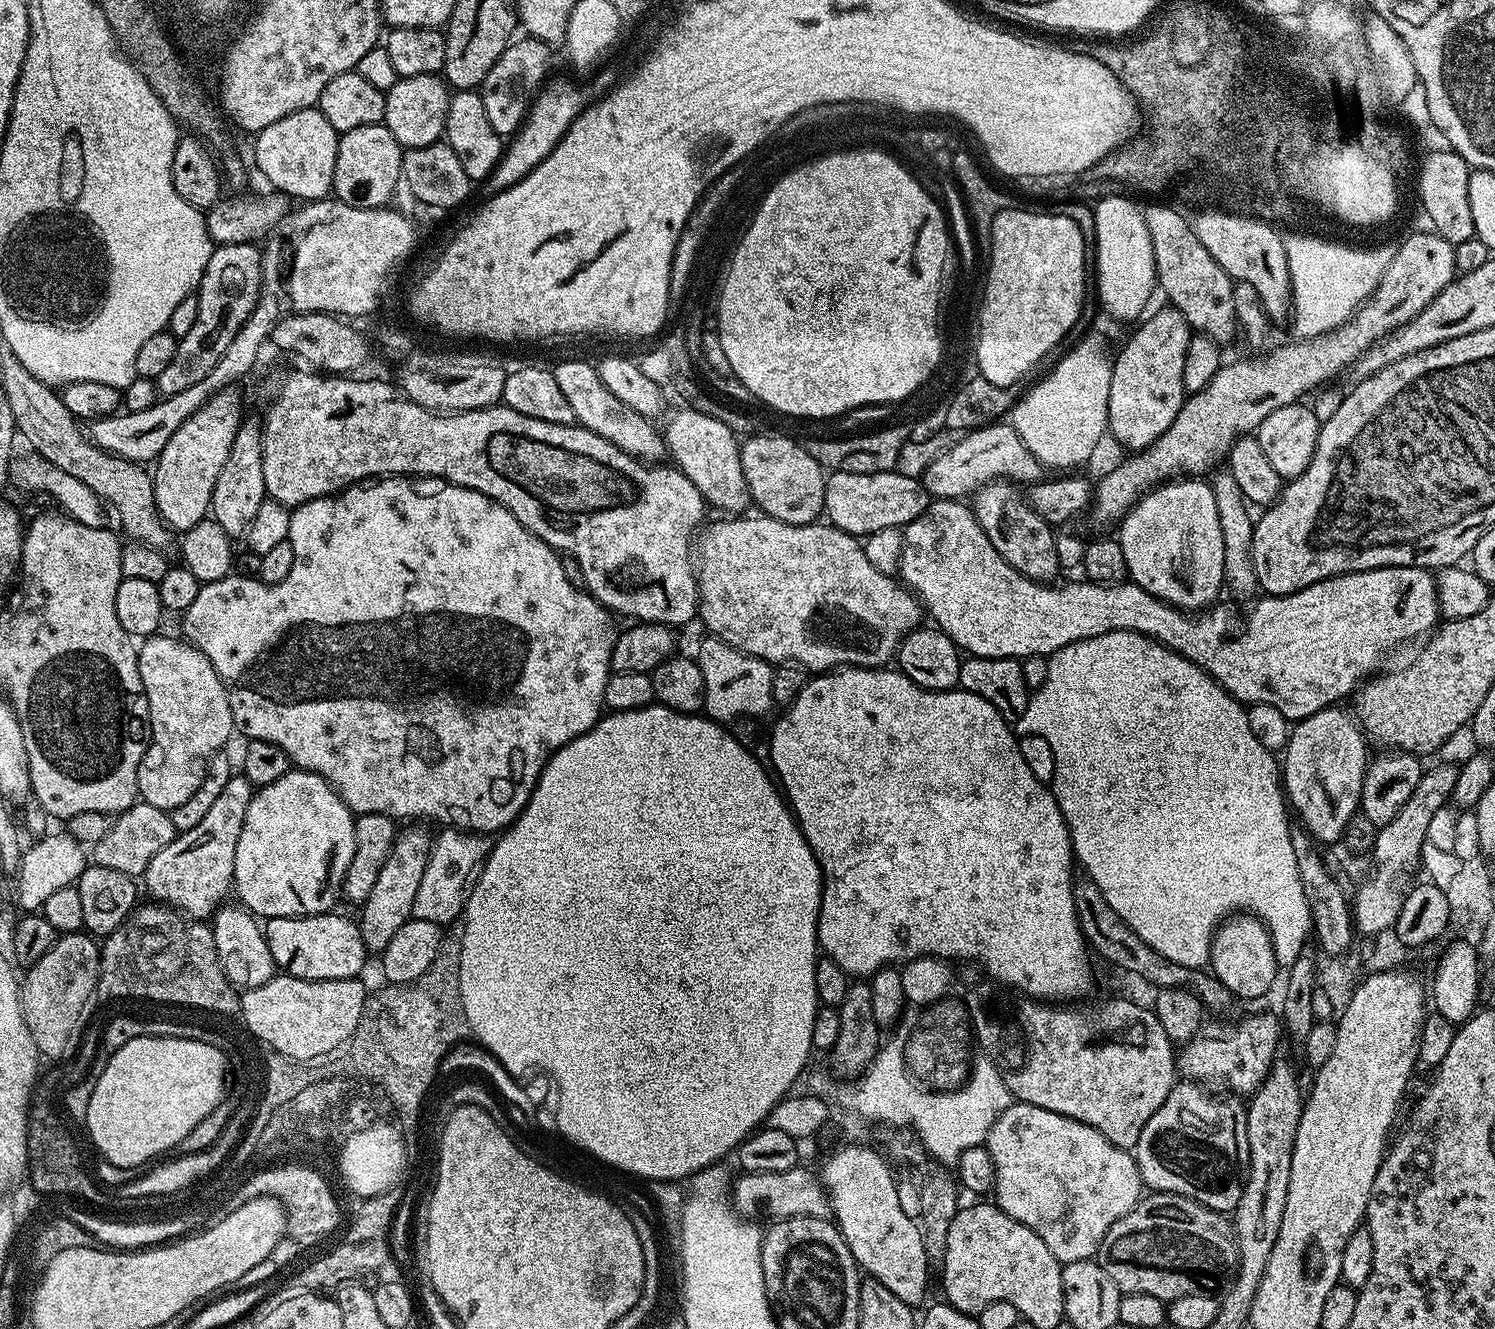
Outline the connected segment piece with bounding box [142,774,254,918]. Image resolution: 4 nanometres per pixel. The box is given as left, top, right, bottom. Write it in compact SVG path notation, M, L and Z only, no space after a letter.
M233 774L230 782L226 782L226 790L218 794L218 799L210 805L210 810L194 830L186 830L177 834L170 842L170 846L158 850L154 854L150 866L146 866L142 877L142 884L148 887L153 901L163 902L170 908L178 908L189 918L208 918L216 909L225 903L224 900L234 888L232 875L234 874L234 850L238 850L238 834L242 834L242 826L246 818L246 810L250 806L254 795L254 786L243 774Z

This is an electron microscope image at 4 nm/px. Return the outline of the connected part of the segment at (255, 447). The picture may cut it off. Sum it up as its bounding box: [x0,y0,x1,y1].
[210,419,266,538]

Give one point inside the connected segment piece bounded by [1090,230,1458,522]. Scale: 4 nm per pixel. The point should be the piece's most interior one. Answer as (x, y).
(1242, 394)

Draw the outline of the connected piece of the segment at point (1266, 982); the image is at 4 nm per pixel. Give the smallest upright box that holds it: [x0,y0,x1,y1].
[1210,914,1276,1001]

